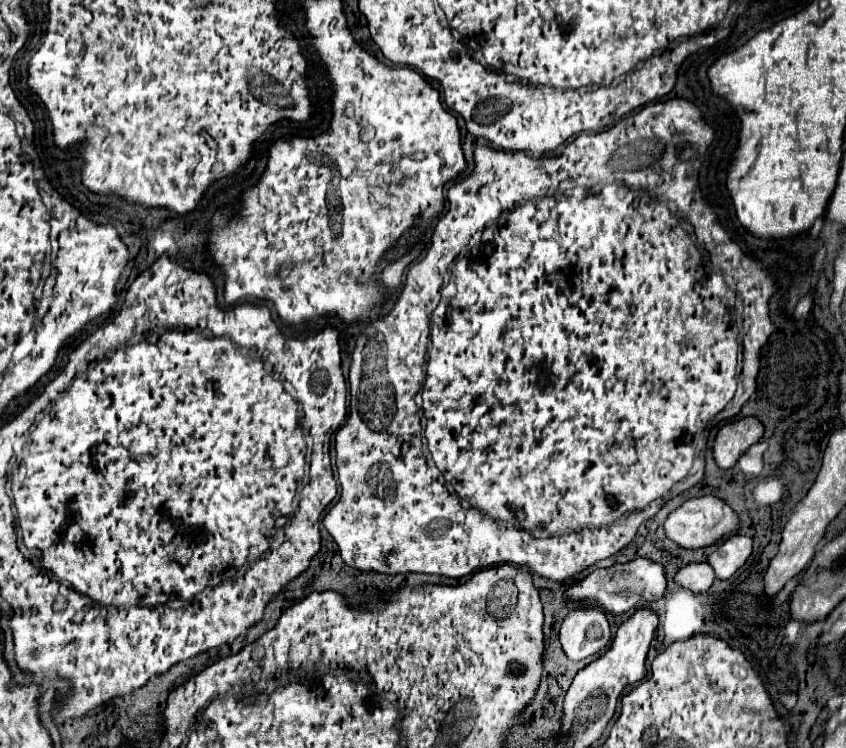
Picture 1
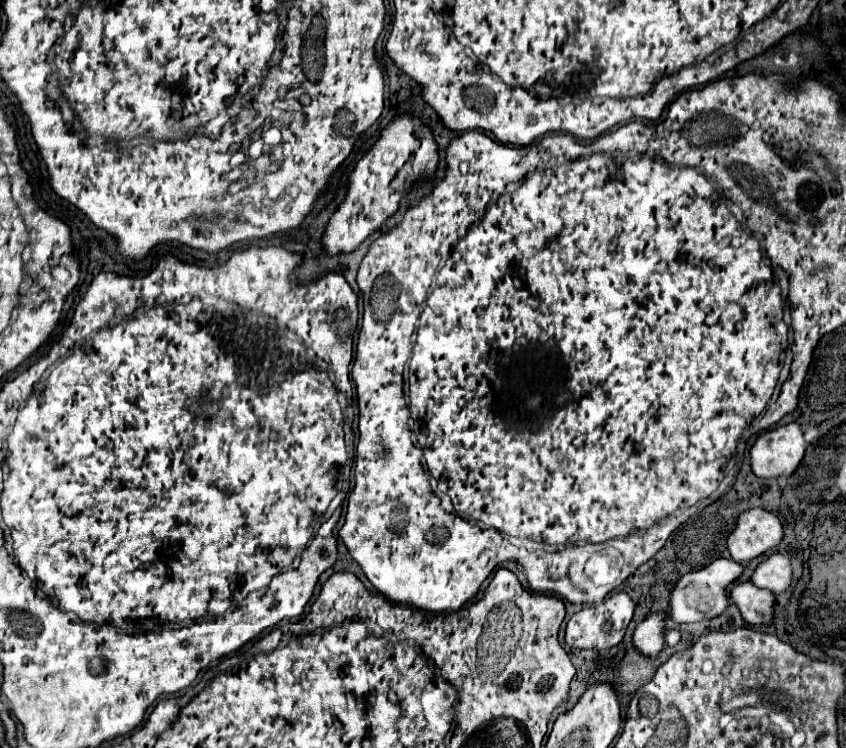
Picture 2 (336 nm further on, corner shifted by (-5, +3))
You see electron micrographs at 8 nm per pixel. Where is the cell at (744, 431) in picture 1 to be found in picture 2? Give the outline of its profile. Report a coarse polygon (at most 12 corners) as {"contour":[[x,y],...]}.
{"contour":[[798,424],[772,426],[750,446],[758,478],[790,476],[806,450]]}

